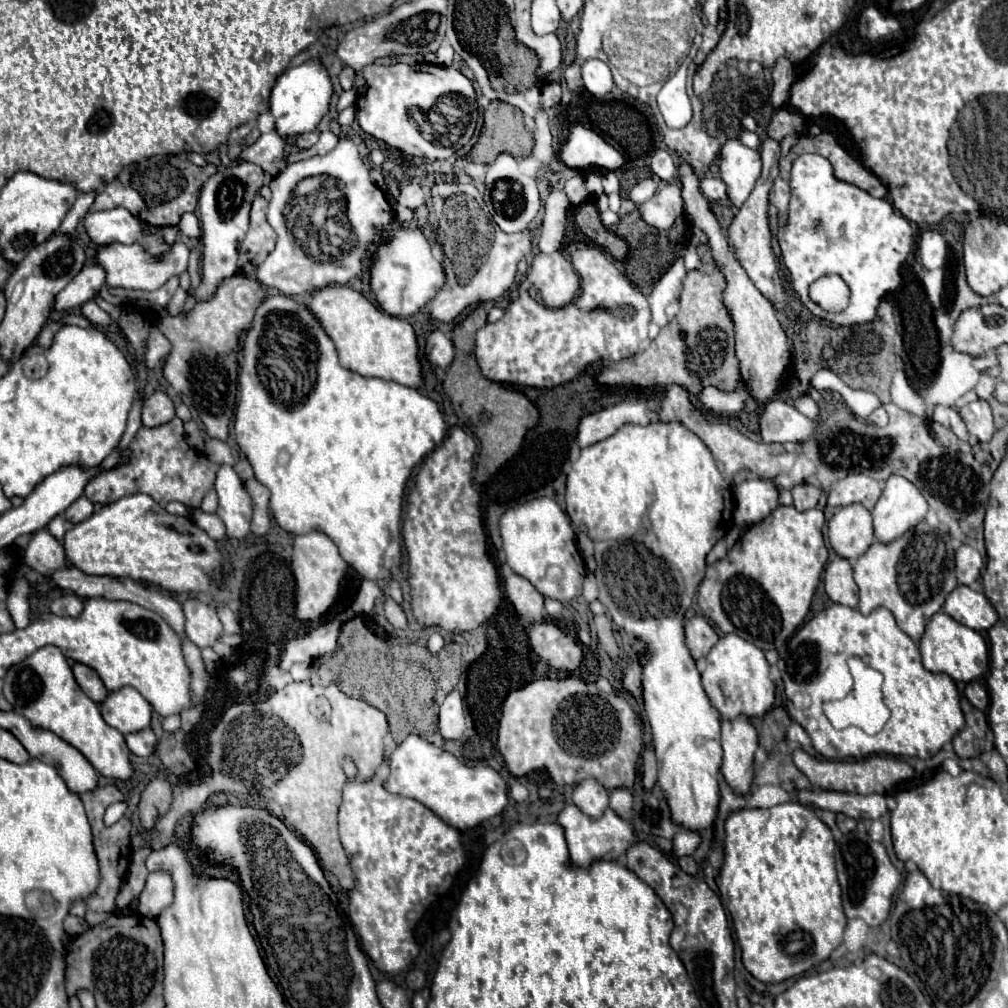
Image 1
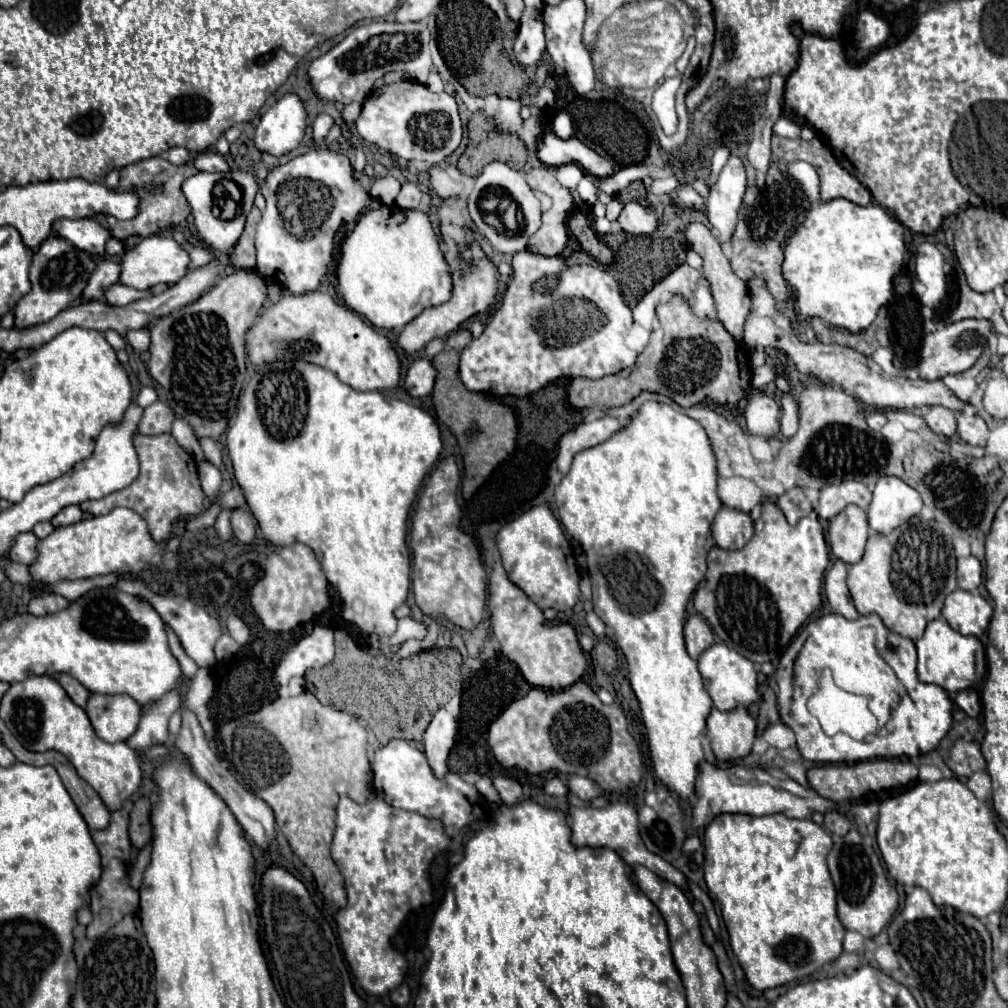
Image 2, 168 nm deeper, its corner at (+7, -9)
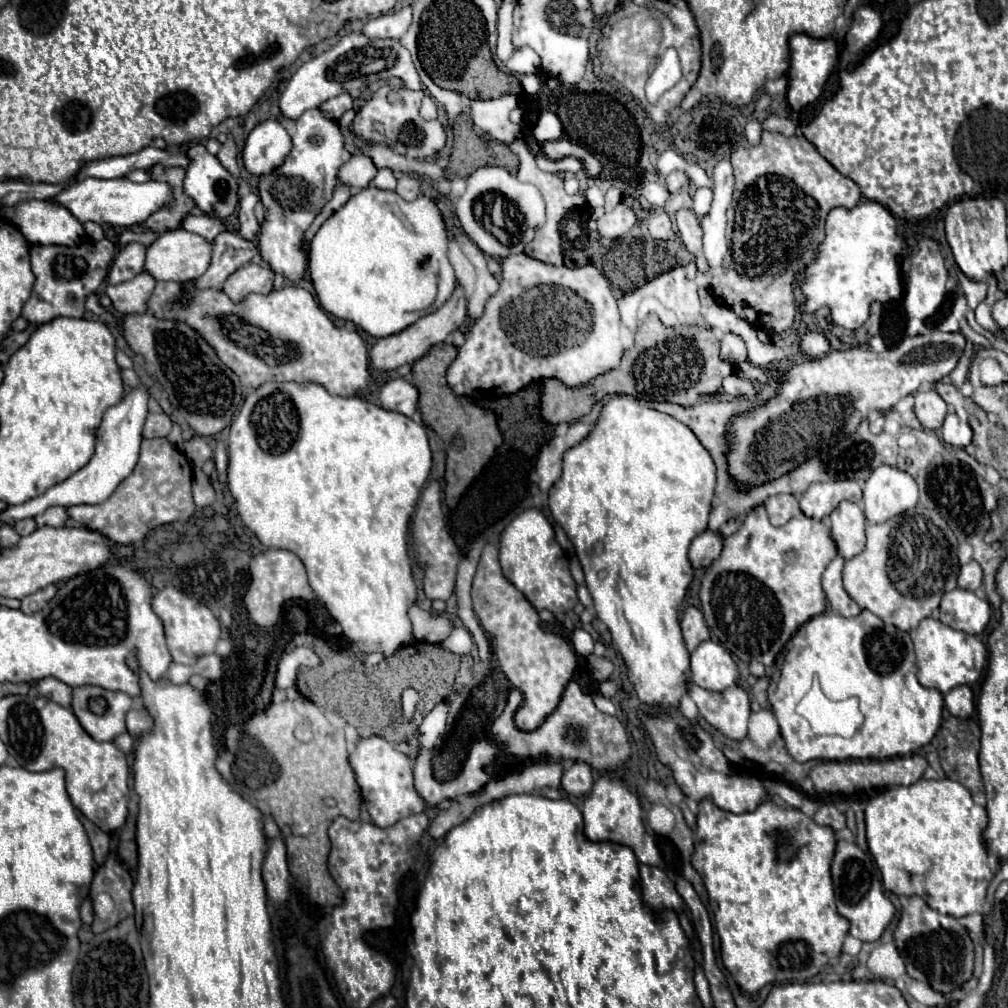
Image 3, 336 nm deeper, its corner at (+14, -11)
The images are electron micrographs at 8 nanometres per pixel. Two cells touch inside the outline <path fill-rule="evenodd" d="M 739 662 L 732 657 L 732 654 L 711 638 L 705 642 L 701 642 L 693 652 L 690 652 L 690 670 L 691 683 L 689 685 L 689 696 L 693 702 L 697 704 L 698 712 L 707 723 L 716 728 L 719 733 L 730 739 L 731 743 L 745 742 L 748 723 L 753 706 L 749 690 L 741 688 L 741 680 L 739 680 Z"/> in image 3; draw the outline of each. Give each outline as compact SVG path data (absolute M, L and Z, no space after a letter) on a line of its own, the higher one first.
M711 638L690 652L691 682L705 690L723 692L741 684L737 665L732 654Z
M692 682L689 685L689 696L691 696L693 702L697 704L700 716L704 718L712 728L716 728L719 733L729 738L731 743L734 743L734 740L737 740L736 743L745 742L750 715L754 710L753 706L749 707L749 702L752 703L749 690L747 690L747 688L743 690L743 688L741 688L742 686L743 684L733 685L732 688L727 688L723 692L715 693L710 690L705 690Z

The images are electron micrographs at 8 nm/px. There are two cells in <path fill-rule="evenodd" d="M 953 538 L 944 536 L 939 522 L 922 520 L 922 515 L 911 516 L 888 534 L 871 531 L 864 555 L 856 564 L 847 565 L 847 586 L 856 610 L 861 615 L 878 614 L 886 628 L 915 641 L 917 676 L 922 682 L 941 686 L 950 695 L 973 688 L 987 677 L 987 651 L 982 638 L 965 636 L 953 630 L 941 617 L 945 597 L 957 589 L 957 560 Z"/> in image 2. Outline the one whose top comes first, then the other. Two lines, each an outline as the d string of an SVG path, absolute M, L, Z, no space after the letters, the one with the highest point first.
M922 515L911 516L888 534L871 531L862 559L847 565L847 586L858 613L878 614L893 633L919 640L928 622L941 617L945 597L957 589L952 545L940 523L922 520Z
M943 617L928 622L924 634L915 640L917 676L922 682L941 686L950 695L973 688L987 677L987 651L982 638L953 630Z

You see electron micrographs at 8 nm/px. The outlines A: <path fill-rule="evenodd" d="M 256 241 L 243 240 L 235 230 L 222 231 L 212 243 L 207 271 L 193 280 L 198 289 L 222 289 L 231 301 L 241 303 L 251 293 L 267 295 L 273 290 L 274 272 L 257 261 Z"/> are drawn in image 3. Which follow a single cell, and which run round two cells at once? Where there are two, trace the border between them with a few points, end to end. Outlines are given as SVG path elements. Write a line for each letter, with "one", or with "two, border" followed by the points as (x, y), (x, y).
A: two, border (255, 260), (250, 260), (236, 269), (222, 283), (222, 288)

